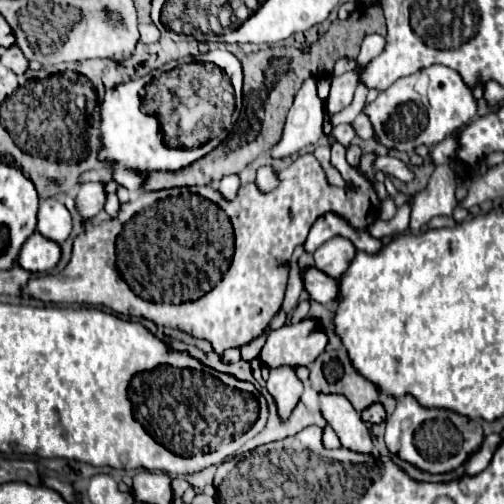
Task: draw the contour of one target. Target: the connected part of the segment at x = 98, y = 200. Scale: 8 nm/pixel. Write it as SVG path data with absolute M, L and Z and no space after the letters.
M87 182L79 188L75 196L75 206L83 218L83 226L91 224L91 220L103 210L105 206L105 190L101 182Z

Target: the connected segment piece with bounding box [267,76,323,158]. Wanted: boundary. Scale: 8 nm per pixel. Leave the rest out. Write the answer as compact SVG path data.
M315 76L304 81L287 114L281 142L267 152L267 158L289 158L311 146L323 134L323 106L317 96Z

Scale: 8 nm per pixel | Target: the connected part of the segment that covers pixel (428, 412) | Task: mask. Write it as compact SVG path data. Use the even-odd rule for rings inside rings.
M401 396L397 400L395 412L387 420L385 444L391 454L397 454L403 462L413 464L421 472L441 474L451 472L465 464L471 454L481 448L483 432L475 426L473 420L459 416L451 410L425 408L413 396Z

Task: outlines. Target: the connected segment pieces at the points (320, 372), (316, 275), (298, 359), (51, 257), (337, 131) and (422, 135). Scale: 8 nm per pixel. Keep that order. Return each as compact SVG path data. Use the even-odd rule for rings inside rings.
M345 350L335 352L335 362L341 366L341 372L333 372L333 362L323 360L321 356L309 368L311 388L321 394L341 394L345 396L357 412L363 412L367 406L379 402L379 390L355 372L347 360Z
M305 268L305 270L301 270L301 278L303 278L303 288L319 304L327 304L327 302L331 302L331 300L337 298L339 286L337 286L335 278L323 274L321 270L317 270L317 268Z
M301 320L299 324L289 324L289 326L283 326L279 330L273 330L269 334L263 350L259 352L259 360L269 370L275 370L281 366L293 366L293 368L309 366L325 350L325 344L327 344L327 336L315 328L315 322Z
M33 232L25 246L21 246L21 254L17 258L17 264L27 272L49 272L57 266L61 258L61 248L57 242L47 240L39 232Z
M339 124L339 126L331 128L331 138L335 138L343 146L349 146L351 140L355 138L355 130L351 124Z
M433 64L417 74L399 78L387 90L379 92L375 102L363 108L363 114L369 118L375 130L375 140L391 150L413 152L417 146L427 144L435 146L455 130L471 122L477 114L477 100L473 98L473 90L465 86L461 74L455 70ZM421 106L427 114L427 126L421 126Z

